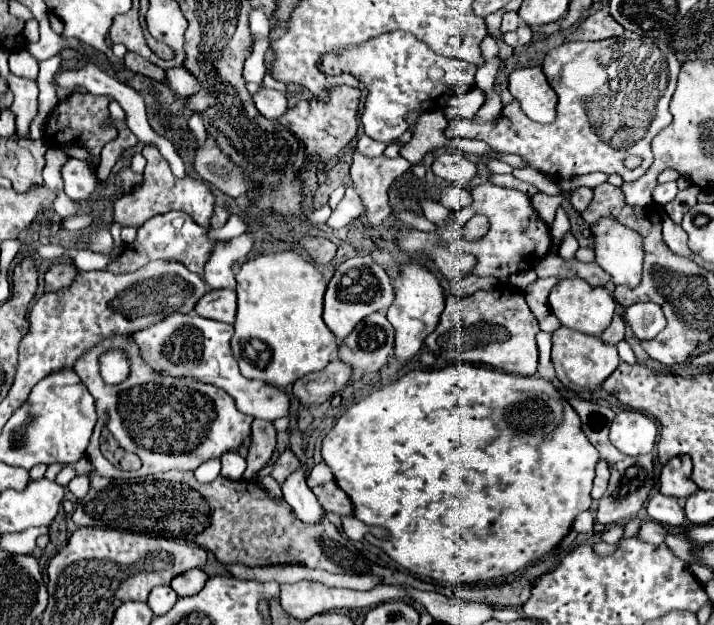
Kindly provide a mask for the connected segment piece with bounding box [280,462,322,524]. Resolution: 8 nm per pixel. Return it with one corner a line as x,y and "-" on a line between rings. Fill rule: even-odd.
300,462
298,470
294,470
286,480
284,484
280,486
282,488
282,496
284,500
292,506
292,510
298,514
298,518
302,522
318,522
318,518
322,516
322,508
316,500
316,496
310,492
310,488
306,486
306,464

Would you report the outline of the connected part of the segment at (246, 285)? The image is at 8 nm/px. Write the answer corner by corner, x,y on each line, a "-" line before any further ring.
296,250
262,254
236,274
238,312
230,348
246,378
286,388
298,378
322,370
336,352
336,338
322,320
326,282
322,272

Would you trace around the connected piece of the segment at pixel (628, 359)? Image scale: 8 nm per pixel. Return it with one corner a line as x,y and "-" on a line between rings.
621,341
616,345
621,362
633,365
637,361
635,354
626,341

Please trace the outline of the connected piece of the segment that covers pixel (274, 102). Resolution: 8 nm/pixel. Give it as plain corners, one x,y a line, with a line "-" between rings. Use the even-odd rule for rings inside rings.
260,86
260,90
252,96
252,100
254,100
254,106
258,108
258,112
268,120
280,118
288,108
284,92
270,90
270,88
264,88
264,86

